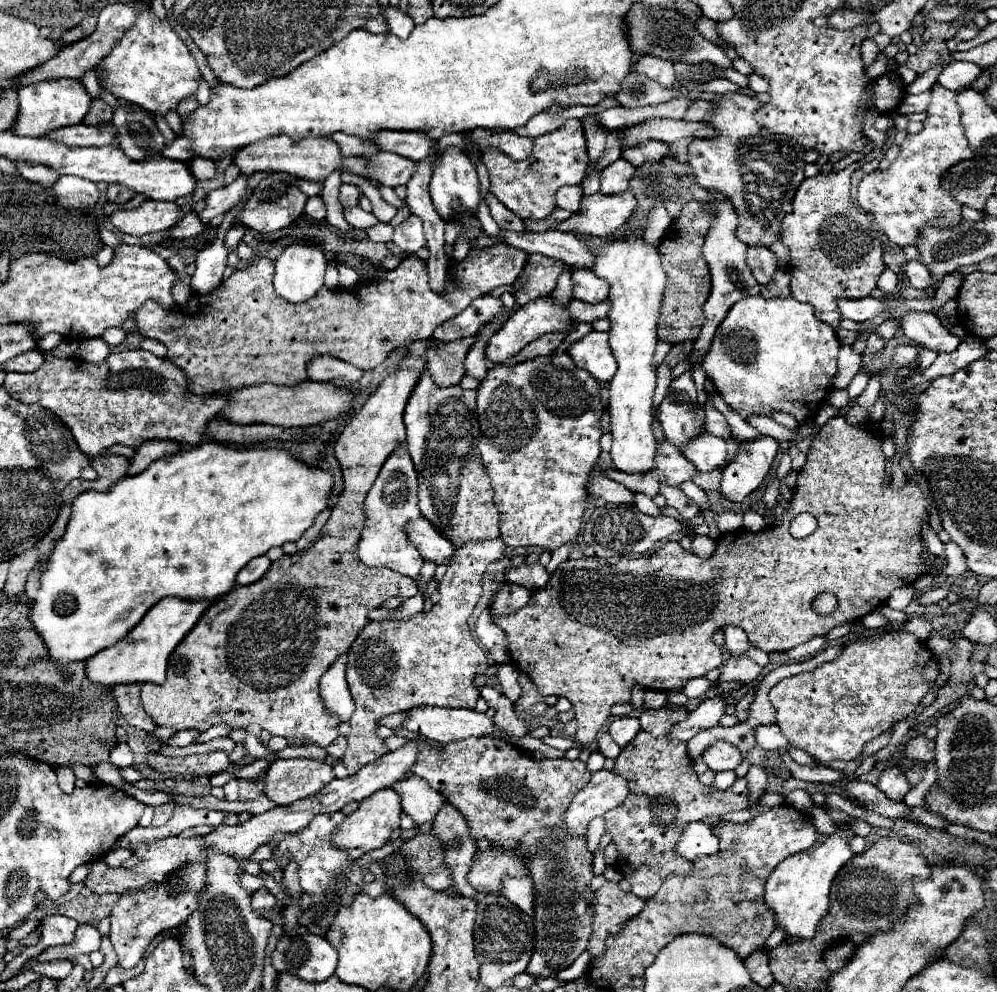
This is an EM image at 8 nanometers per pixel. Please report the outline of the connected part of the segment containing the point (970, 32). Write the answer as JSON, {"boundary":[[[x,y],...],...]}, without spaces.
{"boundary":[[[969,24],[969,26],[965,26],[963,32],[957,32],[957,36],[955,36],[953,40],[947,42],[947,44],[949,44],[949,50],[955,50],[955,44],[957,44],[959,40],[971,40],[971,38],[975,38],[979,32],[981,32],[981,28],[979,28],[977,24]]]}

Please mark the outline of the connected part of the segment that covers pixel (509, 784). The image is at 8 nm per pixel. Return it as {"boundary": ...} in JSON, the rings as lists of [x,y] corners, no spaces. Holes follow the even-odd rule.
{"boundary":[[[469,738],[461,742],[449,742],[445,746],[421,746],[417,764],[405,774],[411,776],[417,774],[425,778],[437,792],[441,792],[449,804],[453,804],[463,818],[469,824],[469,832],[473,840],[487,838],[489,844],[505,844],[505,848],[513,848],[513,844],[521,844],[521,852],[525,852],[525,864],[529,864],[529,880],[535,884],[535,950],[531,956],[531,962],[527,966],[527,972],[531,976],[555,976],[559,968],[567,968],[575,962],[575,958],[587,948],[589,936],[591,936],[591,922],[593,922],[593,890],[589,888],[591,880],[595,878],[593,874],[593,854],[587,848],[587,838],[577,838],[577,840],[565,840],[565,844],[553,844],[551,834],[561,822],[561,814],[565,808],[569,808],[569,800],[589,782],[589,770],[585,762],[579,758],[575,760],[535,760],[529,752],[507,744],[503,740],[493,740],[493,738]],[[555,922],[559,924],[559,930],[567,930],[561,936],[555,936]]]}

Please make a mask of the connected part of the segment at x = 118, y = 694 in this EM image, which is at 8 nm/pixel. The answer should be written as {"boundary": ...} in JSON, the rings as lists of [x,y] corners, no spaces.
{"boundary":[[[141,684],[115,686],[113,694],[119,702],[119,712],[123,714],[123,718],[127,720],[129,726],[135,726],[135,728],[141,728],[147,732],[151,732],[155,728],[155,722],[143,710],[143,704],[141,704]]]}

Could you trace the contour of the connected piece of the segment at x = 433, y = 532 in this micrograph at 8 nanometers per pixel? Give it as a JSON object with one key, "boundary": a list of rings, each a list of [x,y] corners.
{"boundary":[[[423,516],[405,524],[405,534],[425,560],[441,564],[453,554],[453,544],[449,544],[449,540],[445,540],[445,536],[441,536],[441,532],[437,532],[437,528],[433,528]]]}

